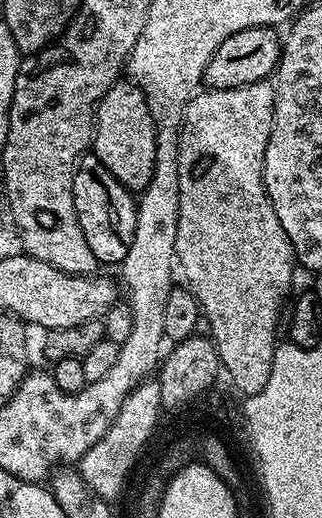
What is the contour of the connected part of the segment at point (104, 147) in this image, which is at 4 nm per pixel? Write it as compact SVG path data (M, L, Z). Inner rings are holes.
M119 79L97 105L91 153L125 189L140 191L151 183L155 171L155 127L143 91L132 81Z

